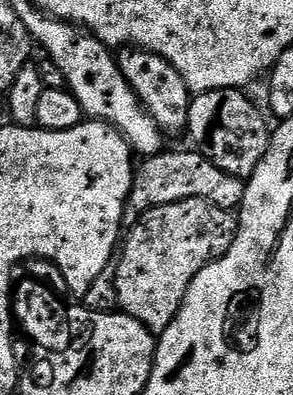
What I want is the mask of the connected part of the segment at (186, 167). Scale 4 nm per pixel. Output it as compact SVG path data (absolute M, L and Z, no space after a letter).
M196 149L188 150L166 150L160 155L151 155L140 160L133 177L133 194L125 208L126 220L136 221L152 207L193 198L202 199L230 213L240 208L245 196L246 182L219 169Z

